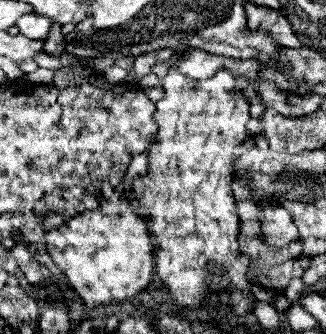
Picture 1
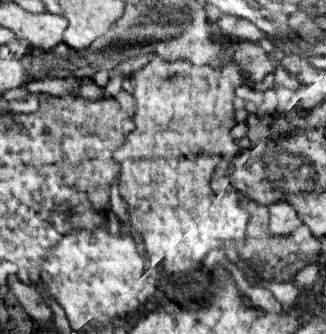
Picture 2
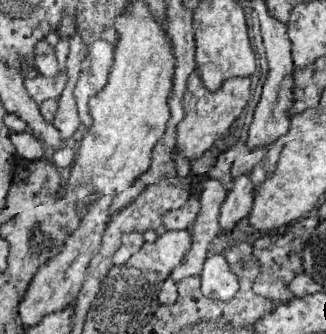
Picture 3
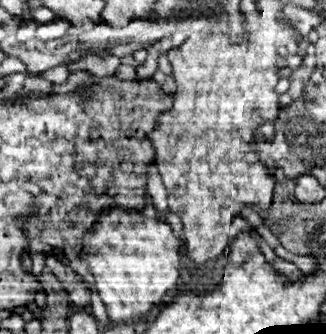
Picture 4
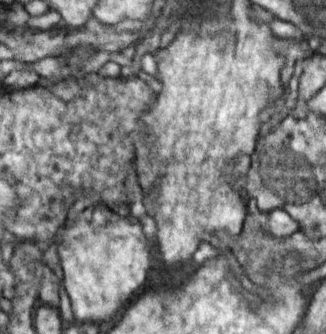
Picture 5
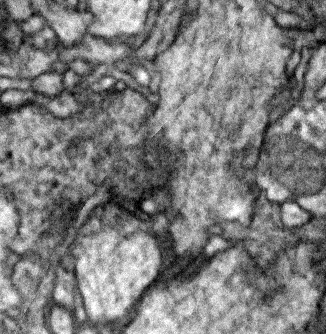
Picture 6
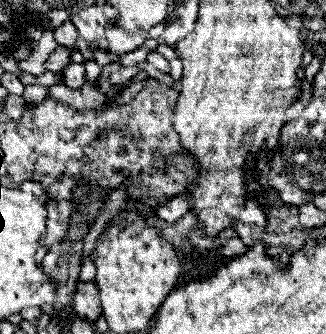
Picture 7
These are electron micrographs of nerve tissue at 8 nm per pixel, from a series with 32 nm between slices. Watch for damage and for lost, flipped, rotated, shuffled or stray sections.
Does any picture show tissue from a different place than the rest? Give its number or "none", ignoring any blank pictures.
3

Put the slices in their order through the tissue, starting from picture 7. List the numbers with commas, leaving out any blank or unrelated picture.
7, 6, 5, 4, 2, 1

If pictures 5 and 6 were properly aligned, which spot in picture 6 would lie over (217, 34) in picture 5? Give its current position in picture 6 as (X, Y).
(211, 45)

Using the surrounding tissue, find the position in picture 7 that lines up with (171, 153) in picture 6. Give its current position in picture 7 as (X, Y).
(186, 159)

